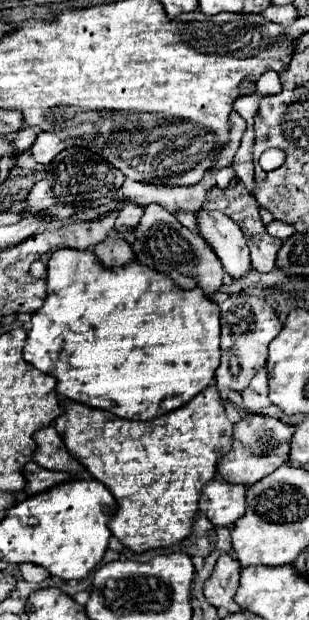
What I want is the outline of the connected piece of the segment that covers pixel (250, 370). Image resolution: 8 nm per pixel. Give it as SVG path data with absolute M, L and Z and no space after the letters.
M229 296L221 304L221 366L217 368L217 388L245 390L259 368L267 364L267 346L281 332L281 322L275 308L257 296Z

